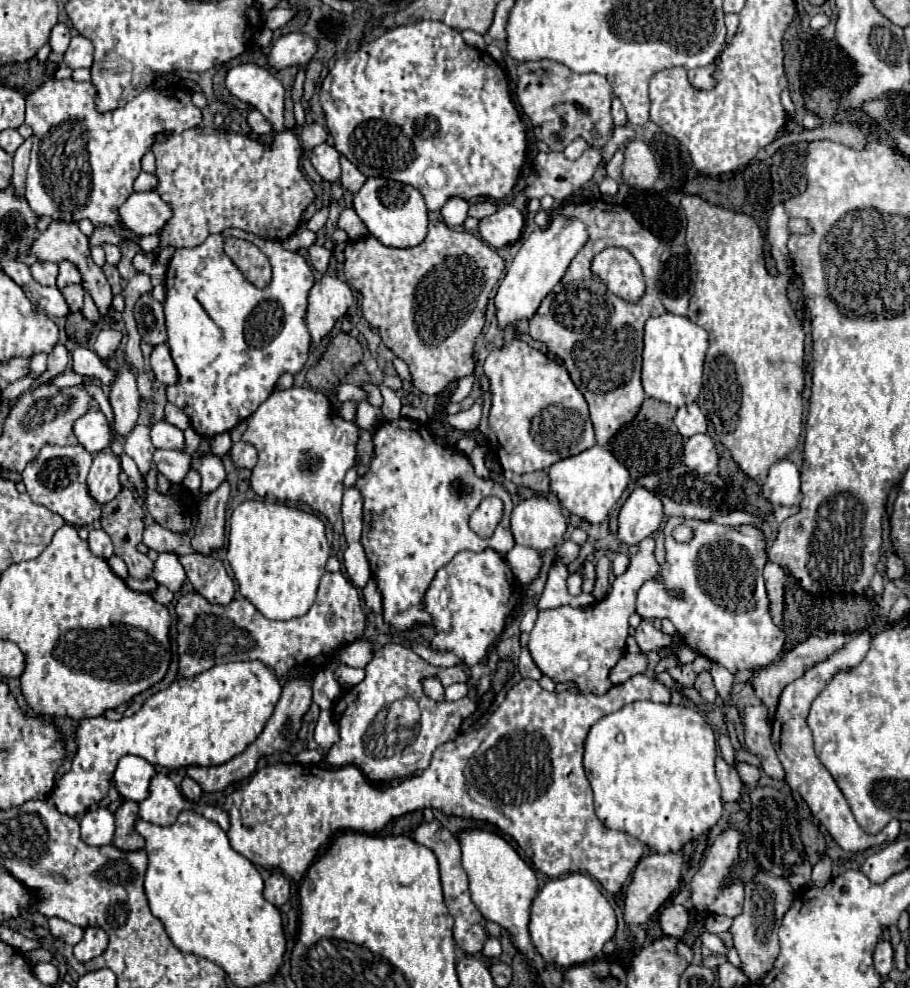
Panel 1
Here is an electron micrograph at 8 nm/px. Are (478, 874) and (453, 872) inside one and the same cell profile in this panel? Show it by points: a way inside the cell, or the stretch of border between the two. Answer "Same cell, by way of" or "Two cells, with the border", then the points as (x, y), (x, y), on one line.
Two cells, with the border (456, 834), (462, 853), (462, 866), (469, 878), (471, 899), (477, 906), (477, 909), (483, 914), (483, 917), (488, 921)

